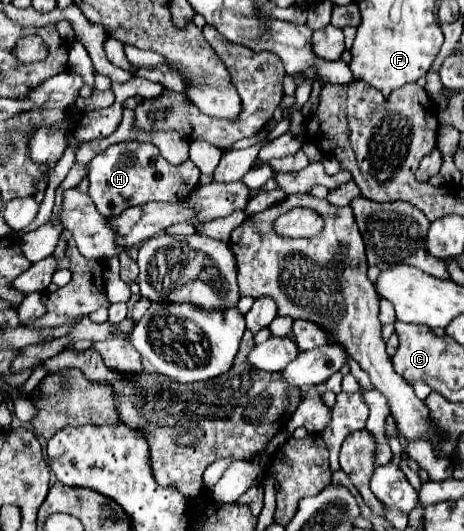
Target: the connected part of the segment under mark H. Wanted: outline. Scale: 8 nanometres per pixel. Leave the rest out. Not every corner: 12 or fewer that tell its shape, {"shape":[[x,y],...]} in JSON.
{"shape":[[119,142],[89,162],[103,216],[179,202],[199,168],[151,142]]}

